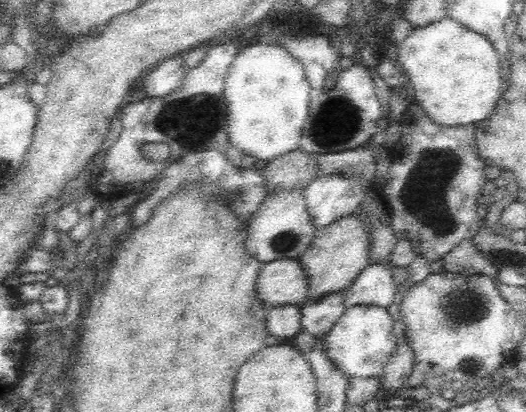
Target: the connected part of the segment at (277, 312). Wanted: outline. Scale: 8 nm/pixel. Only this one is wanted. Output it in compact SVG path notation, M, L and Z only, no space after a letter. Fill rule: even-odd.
M301 306L270 307L265 318L268 335L277 339L291 338L302 331Z

